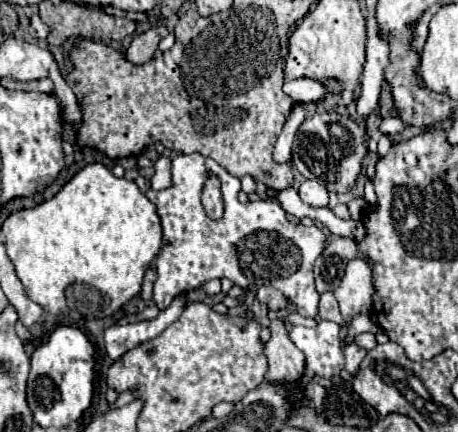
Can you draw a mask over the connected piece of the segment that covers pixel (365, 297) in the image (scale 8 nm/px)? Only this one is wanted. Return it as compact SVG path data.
M351 260L339 288L335 290L335 298L345 322L349 322L359 312L369 312L373 306L373 294L375 288L371 268L365 260Z

